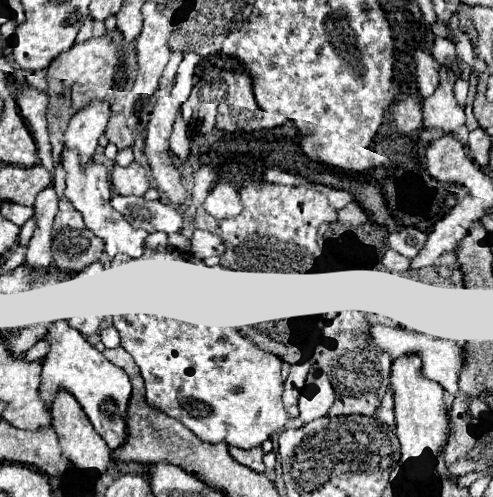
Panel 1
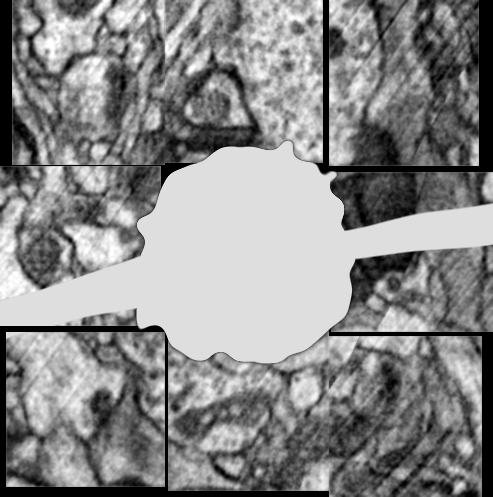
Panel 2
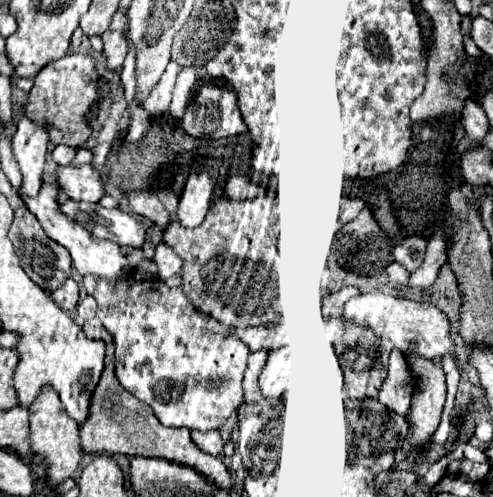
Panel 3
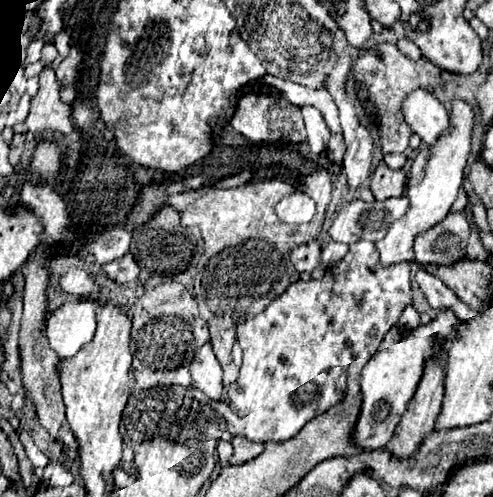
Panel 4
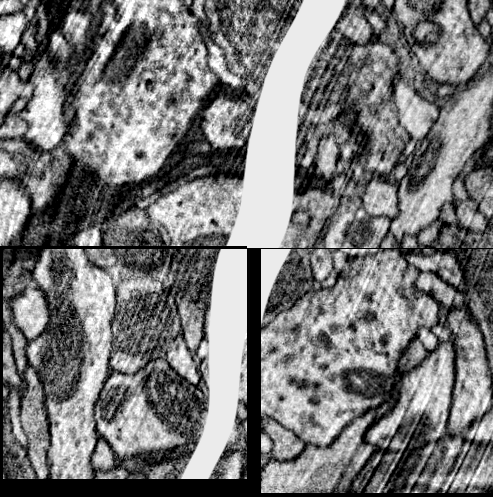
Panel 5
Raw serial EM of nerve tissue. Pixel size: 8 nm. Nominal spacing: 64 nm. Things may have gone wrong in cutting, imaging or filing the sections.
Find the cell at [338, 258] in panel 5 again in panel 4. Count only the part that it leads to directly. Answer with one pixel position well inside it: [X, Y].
[332, 253]

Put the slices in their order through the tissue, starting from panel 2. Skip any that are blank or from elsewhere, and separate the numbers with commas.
2, 3, 1, 4, 5

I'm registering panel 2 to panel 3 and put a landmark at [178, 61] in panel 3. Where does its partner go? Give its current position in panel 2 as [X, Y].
[186, 55]

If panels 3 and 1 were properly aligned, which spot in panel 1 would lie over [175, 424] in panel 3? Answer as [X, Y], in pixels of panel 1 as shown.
[212, 438]

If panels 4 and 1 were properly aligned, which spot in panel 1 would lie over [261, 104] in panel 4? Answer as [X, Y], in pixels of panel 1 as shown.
[229, 86]

